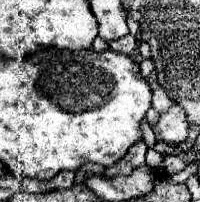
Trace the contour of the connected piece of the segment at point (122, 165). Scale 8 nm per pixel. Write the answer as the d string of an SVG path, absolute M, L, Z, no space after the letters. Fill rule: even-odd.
M136 142L136 144L126 152L126 156L124 156L122 160L118 160L118 162L116 162L116 164L112 164L110 168L106 168L104 176L128 174L128 172L132 172L134 168L138 168L138 166L146 164L146 160L144 160L146 150L148 150L148 148L146 148L146 142Z

